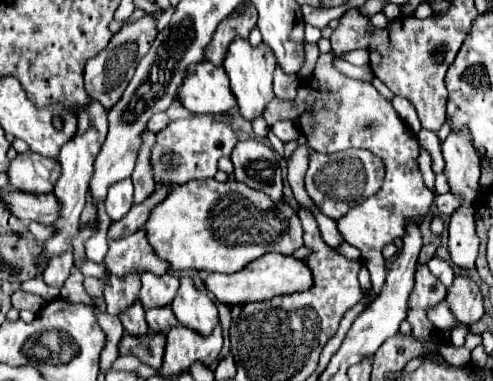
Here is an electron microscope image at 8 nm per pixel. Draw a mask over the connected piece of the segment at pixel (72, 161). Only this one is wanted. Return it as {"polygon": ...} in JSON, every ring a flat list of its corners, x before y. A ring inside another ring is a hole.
{"polygon":[[96,100,88,102,86,106,78,106,76,118,78,118,78,134,74,134,74,138,70,142,66,142,66,146,62,146,62,150,58,154,58,162,62,164,62,176,56,182,54,194,60,200,62,210,60,210,60,218,52,224,56,228,56,236,44,244,44,260,46,262,52,256,70,250,70,240,74,238,74,234,78,234,78,218,80,218,80,212,84,208,84,198,88,192,90,178,94,174,94,158,98,156,98,152,106,140,106,132,108,132,106,110]]}

